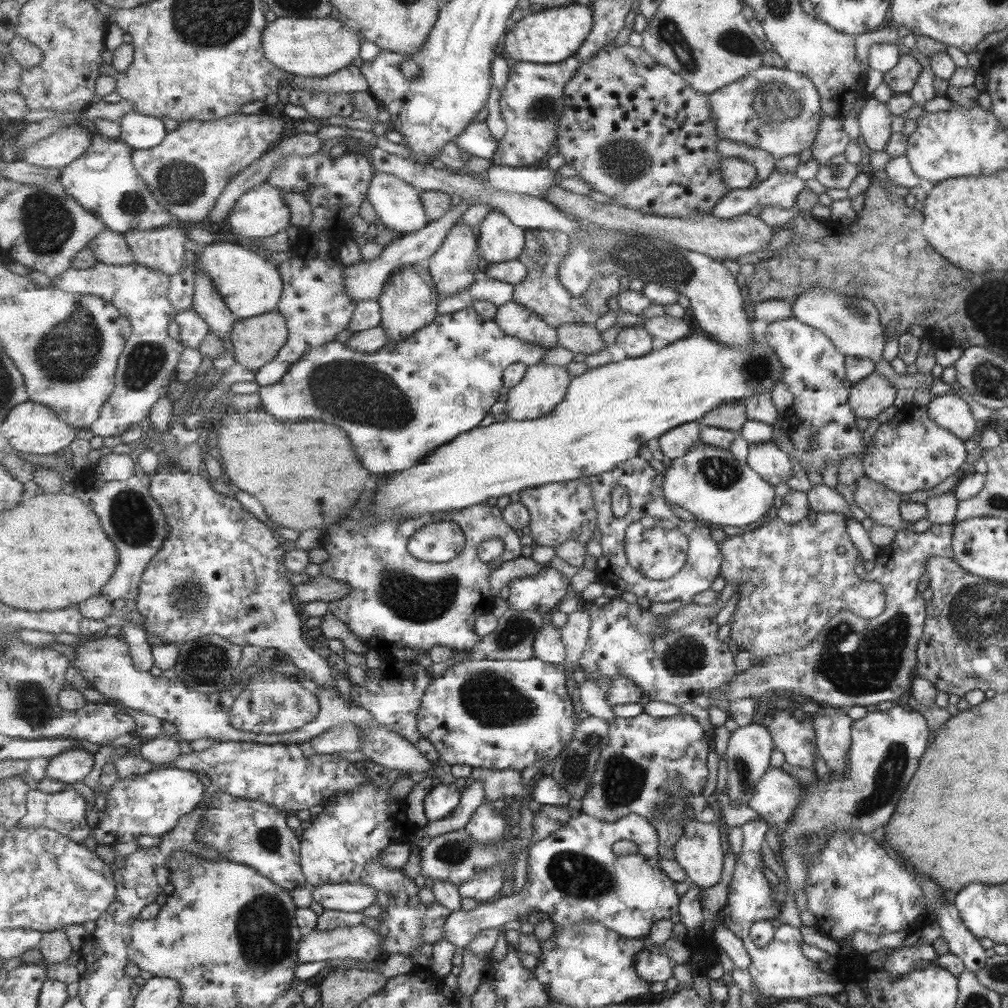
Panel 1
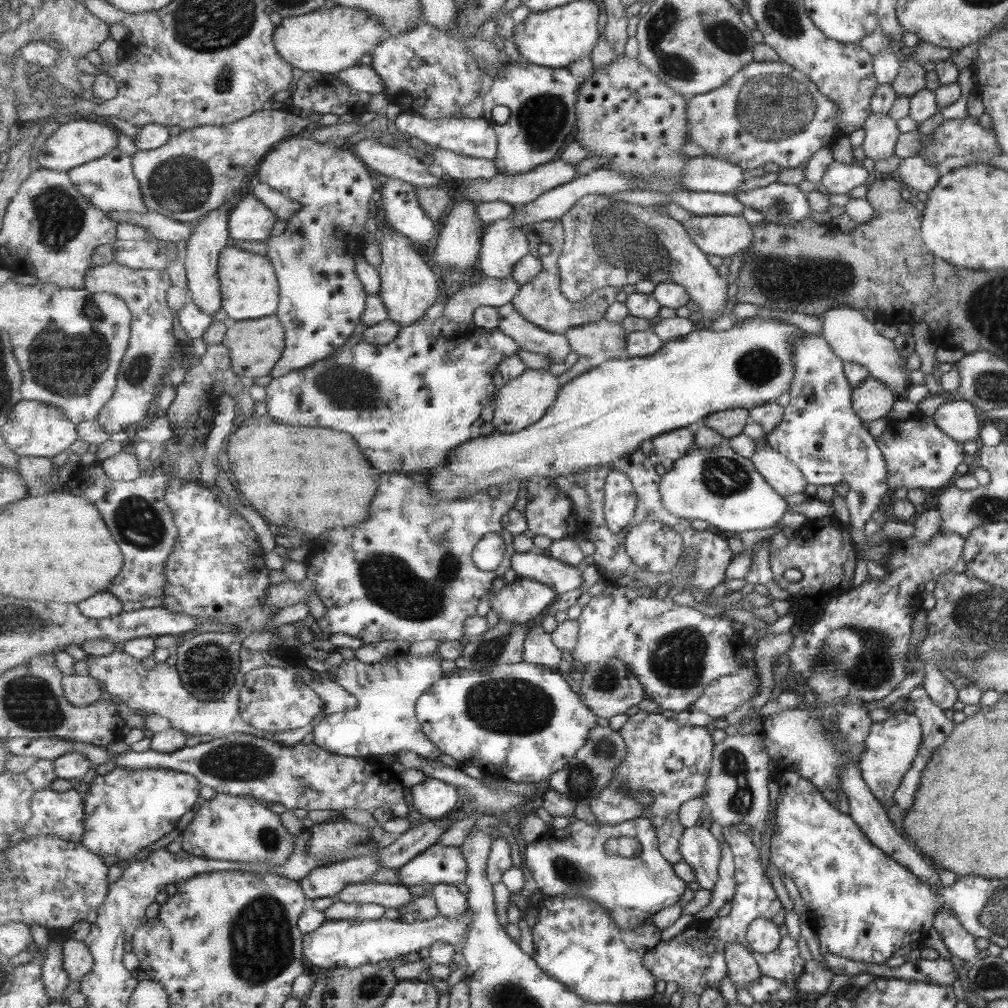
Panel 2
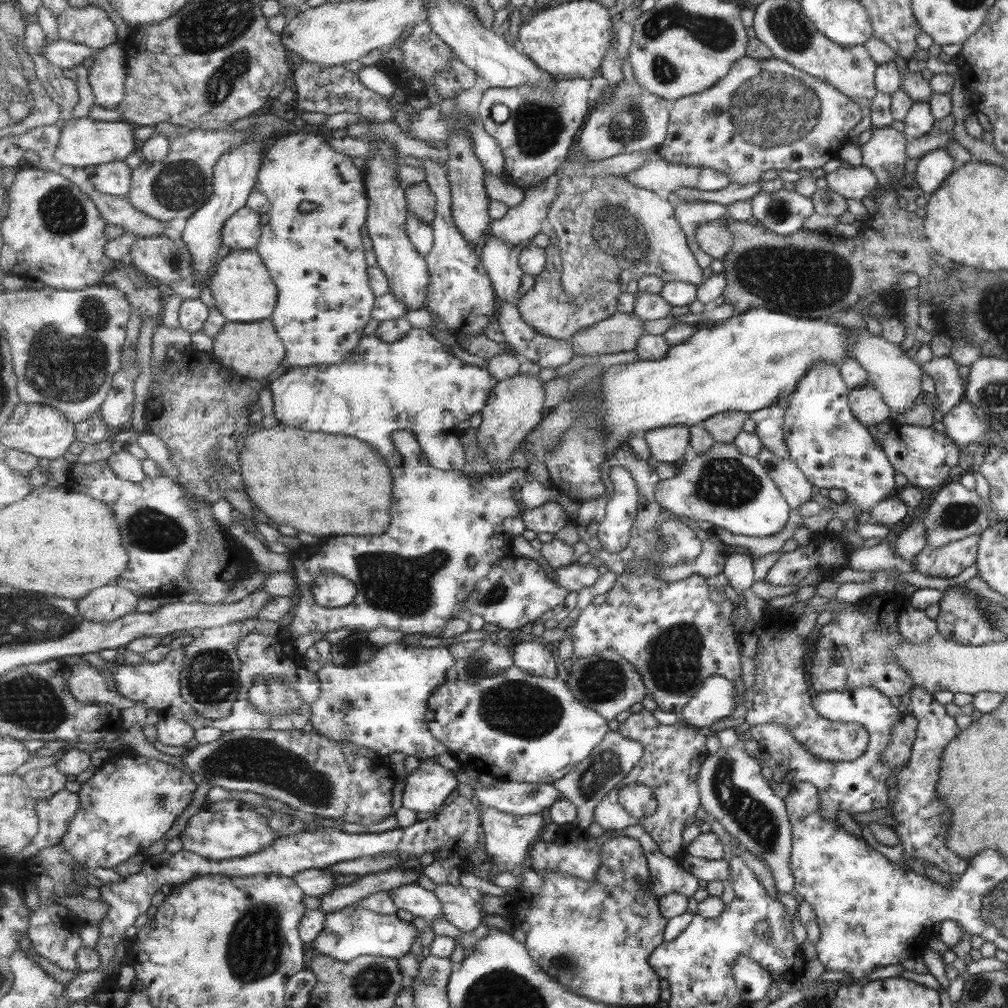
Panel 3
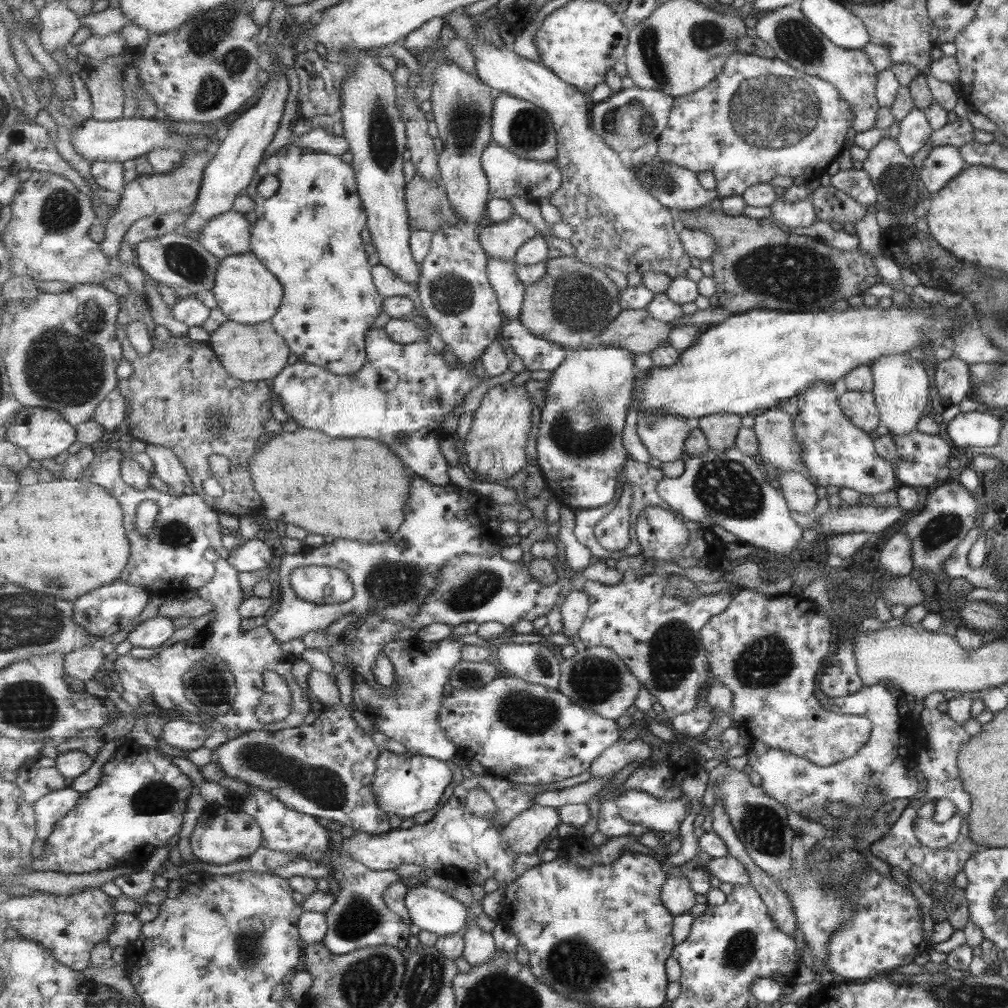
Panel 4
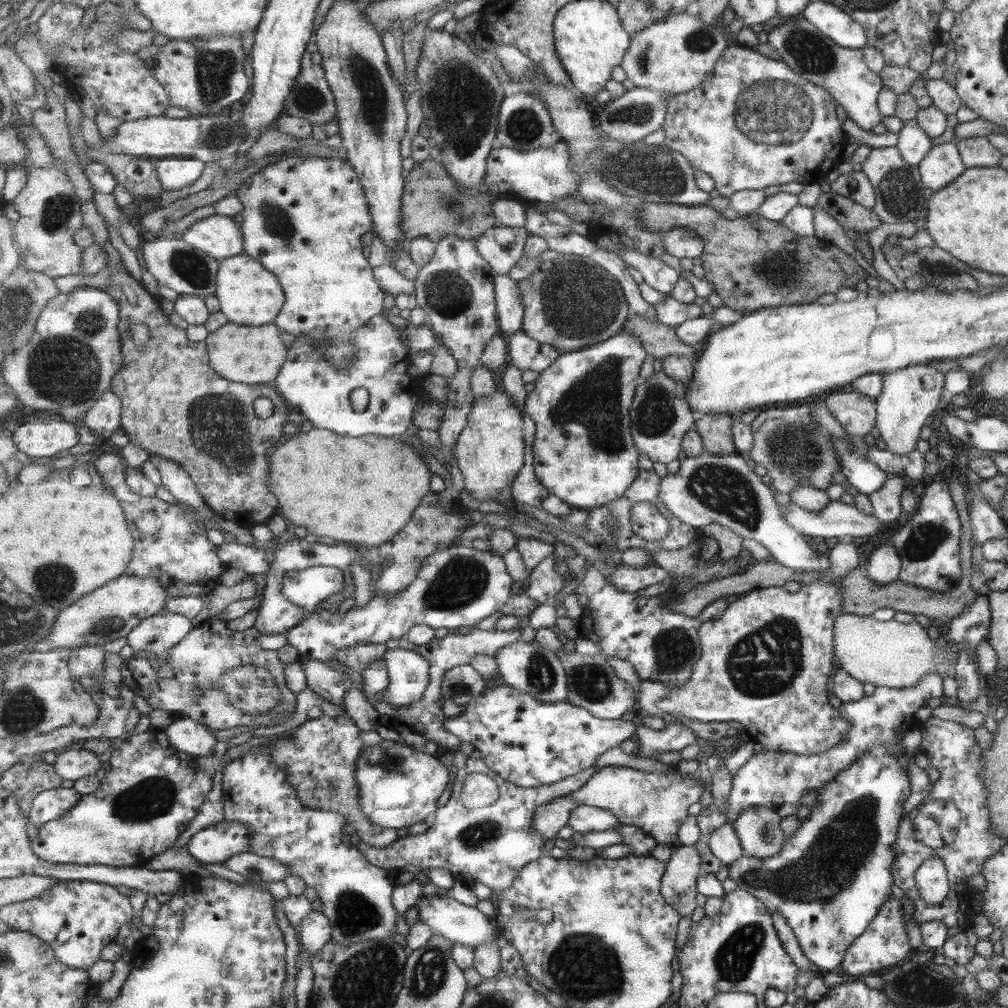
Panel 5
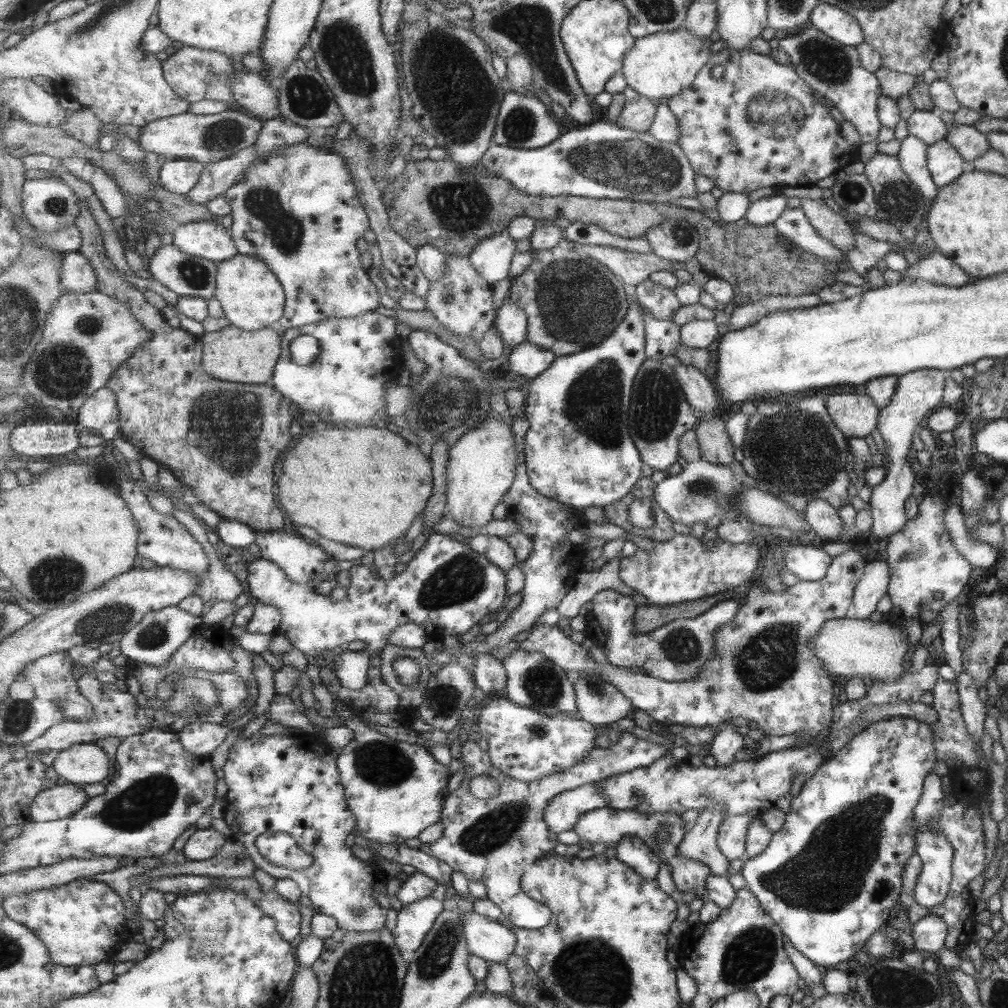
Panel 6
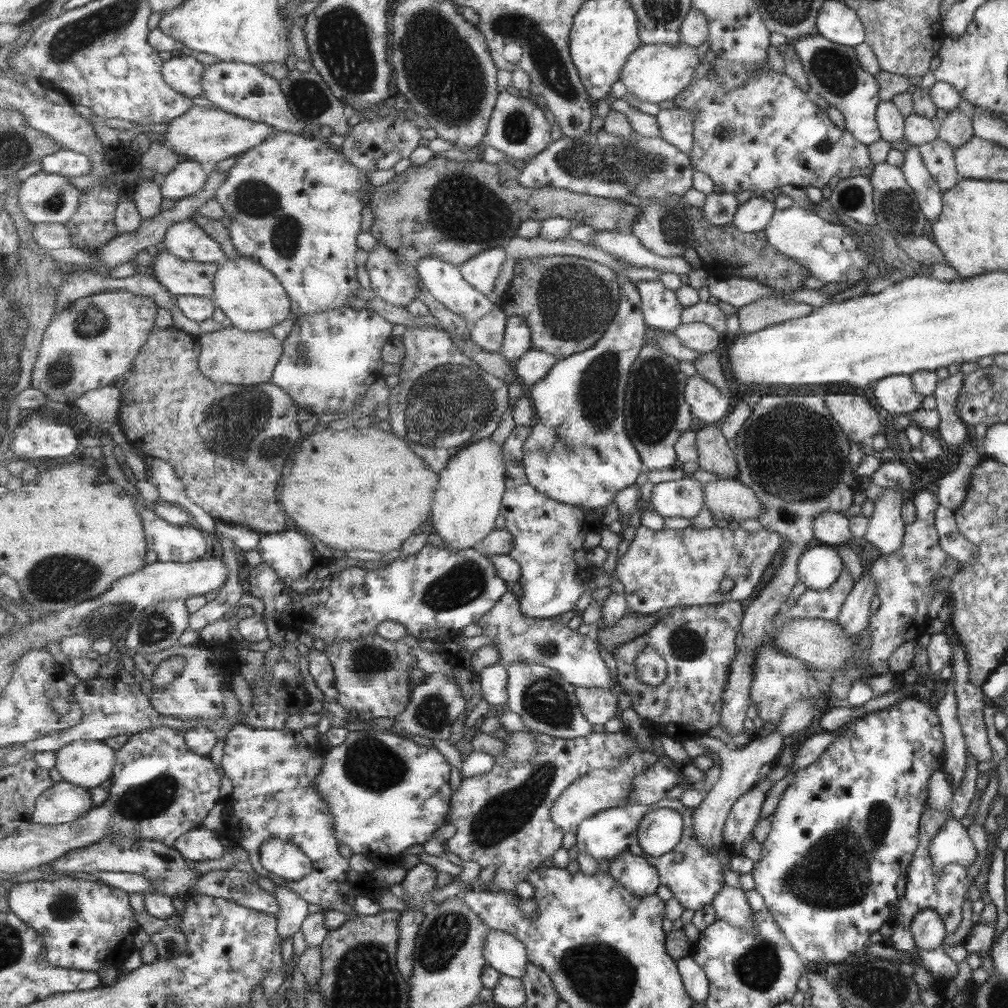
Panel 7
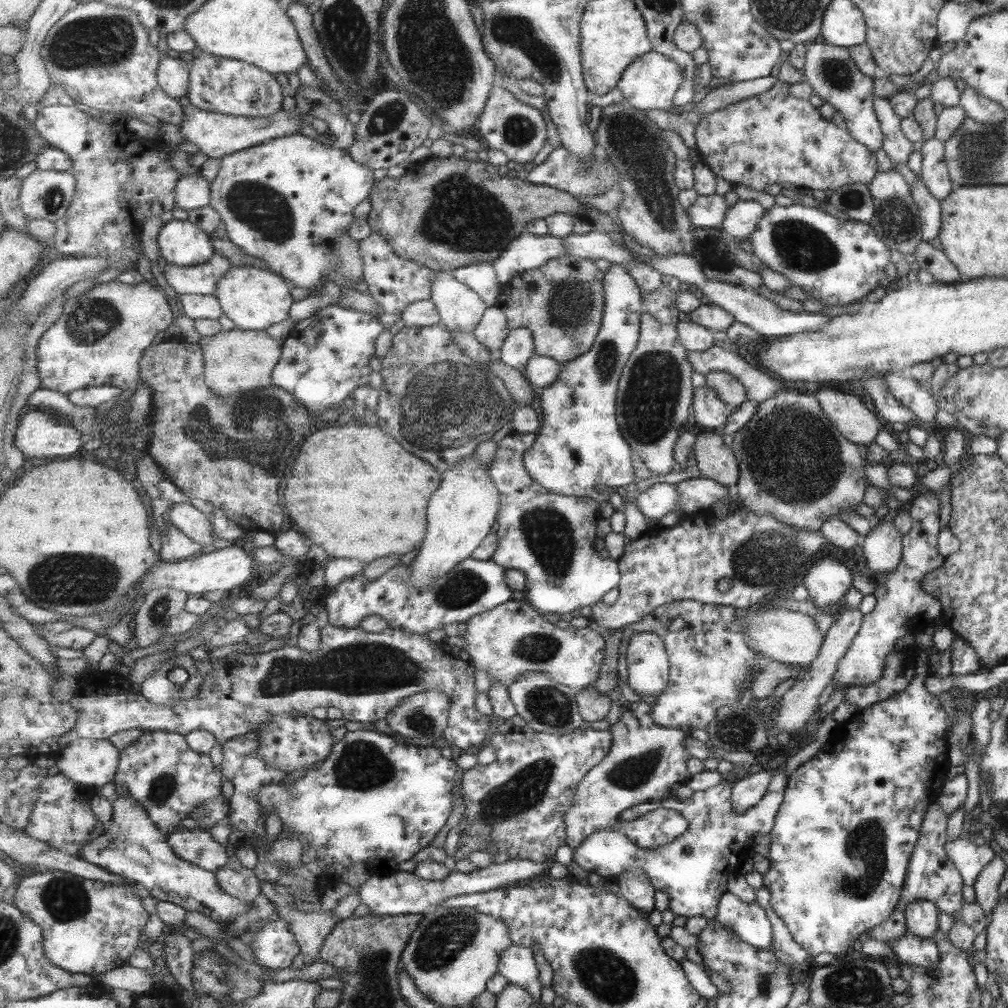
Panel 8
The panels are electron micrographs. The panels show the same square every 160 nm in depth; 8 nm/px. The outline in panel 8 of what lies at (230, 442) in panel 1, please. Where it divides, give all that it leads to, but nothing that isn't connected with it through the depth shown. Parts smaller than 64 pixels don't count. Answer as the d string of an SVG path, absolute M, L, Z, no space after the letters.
M352 420L345 426L317 428L317 434L313 434L301 448L293 478L285 480L284 497L291 518L307 538L327 552L329 558L347 558L369 564L395 554L403 556L422 546L428 533L427 506L442 482L442 472L429 460L405 450L379 426L371 428Z

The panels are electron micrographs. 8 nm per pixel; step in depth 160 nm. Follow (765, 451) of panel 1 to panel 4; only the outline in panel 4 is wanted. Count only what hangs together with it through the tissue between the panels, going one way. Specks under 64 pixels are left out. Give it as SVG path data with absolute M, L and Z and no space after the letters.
M785 472L778 476L779 488L786 498L787 507L797 514L811 514L817 504L815 485L807 477L795 472Z

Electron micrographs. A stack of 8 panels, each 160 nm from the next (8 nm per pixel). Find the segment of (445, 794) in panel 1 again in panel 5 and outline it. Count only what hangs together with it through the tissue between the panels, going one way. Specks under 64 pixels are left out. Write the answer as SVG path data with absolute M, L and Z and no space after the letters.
M382 740L379 744L364 747L362 758L358 762L358 783L362 809L371 817L376 825L387 828L409 828L419 822L429 822L437 812L437 800L443 796L451 782L451 774L447 766L439 760L437 755L429 755L413 749L407 744L391 740Z

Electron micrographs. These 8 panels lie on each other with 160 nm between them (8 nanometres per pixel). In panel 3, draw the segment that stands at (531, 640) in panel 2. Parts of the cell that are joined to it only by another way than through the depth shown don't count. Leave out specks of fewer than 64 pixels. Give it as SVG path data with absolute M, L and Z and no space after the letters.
M535 641L513 643L515 665L535 676L557 678L557 659L549 648Z

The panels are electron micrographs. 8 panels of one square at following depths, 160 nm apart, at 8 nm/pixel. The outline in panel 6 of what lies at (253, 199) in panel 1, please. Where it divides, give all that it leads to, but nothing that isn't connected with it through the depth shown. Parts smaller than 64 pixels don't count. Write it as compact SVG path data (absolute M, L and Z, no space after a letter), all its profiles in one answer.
M195 221L180 225L173 234L173 242L182 251L216 263L235 258L240 253L232 232L221 222Z

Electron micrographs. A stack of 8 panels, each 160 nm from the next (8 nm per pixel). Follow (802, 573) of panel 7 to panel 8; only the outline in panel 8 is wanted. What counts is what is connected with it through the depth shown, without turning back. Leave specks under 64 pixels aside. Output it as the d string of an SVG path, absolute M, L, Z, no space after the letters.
M829 556L812 560L811 568L802 578L802 585L808 592L808 599L815 606L840 608L846 590L851 588L853 574Z

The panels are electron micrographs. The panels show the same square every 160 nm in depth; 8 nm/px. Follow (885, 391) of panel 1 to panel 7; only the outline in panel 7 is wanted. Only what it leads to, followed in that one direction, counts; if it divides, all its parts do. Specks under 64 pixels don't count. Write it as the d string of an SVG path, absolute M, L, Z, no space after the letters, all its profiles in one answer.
M845 393L827 394L823 398L825 399L825 405L827 410L830 411L832 419L838 423L838 426L845 432L851 442L861 444L864 439L873 437L879 432L879 428L881 428L879 416L877 416L875 408L865 400L865 397Z

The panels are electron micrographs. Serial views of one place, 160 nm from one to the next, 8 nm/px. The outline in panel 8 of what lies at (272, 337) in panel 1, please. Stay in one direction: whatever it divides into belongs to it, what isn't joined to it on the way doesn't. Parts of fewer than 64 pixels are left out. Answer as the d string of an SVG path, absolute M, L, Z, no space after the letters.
M235 327L228 331L221 331L212 337L200 337L199 343L204 352L207 384L218 395L245 394L274 384L273 373L275 367L281 362L283 342L273 340L266 331L247 331Z

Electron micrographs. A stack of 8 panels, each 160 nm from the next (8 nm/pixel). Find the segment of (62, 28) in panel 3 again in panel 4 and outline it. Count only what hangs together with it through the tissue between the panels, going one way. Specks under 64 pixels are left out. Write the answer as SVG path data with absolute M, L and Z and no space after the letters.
M112 4L102 12L89 13L81 19L81 25L89 27L91 35L96 34L103 38L118 33L119 30L123 30L124 26L131 26L131 24L133 24L133 21L116 4Z

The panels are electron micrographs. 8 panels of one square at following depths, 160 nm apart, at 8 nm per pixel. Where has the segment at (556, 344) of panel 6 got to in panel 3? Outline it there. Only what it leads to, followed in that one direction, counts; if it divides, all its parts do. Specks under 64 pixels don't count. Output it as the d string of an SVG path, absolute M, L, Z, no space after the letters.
M549 245L546 249L546 269L537 277L536 285L517 305L522 317L531 326L534 326L541 334L556 339L570 339L580 330L593 326L618 311L618 302L622 297L620 283L600 280L589 290L579 296L569 296L562 283L564 264L562 261L562 250L559 246Z

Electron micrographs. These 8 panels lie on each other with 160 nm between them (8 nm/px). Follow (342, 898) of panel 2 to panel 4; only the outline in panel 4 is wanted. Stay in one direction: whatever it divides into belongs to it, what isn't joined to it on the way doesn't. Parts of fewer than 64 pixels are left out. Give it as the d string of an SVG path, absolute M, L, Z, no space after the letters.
M427 883L415 888L409 888L406 894L407 909L410 911L413 923L420 930L427 931L438 937L453 934L465 934L465 923L467 922L467 908L452 898L451 894L445 891L431 888Z

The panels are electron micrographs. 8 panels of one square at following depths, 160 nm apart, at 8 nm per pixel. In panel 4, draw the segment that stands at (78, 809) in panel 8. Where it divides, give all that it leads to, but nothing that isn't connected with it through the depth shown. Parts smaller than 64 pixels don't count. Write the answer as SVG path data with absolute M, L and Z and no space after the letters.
M71 787L50 792L34 804L38 820L38 839L47 843L55 825L77 806L81 793Z

